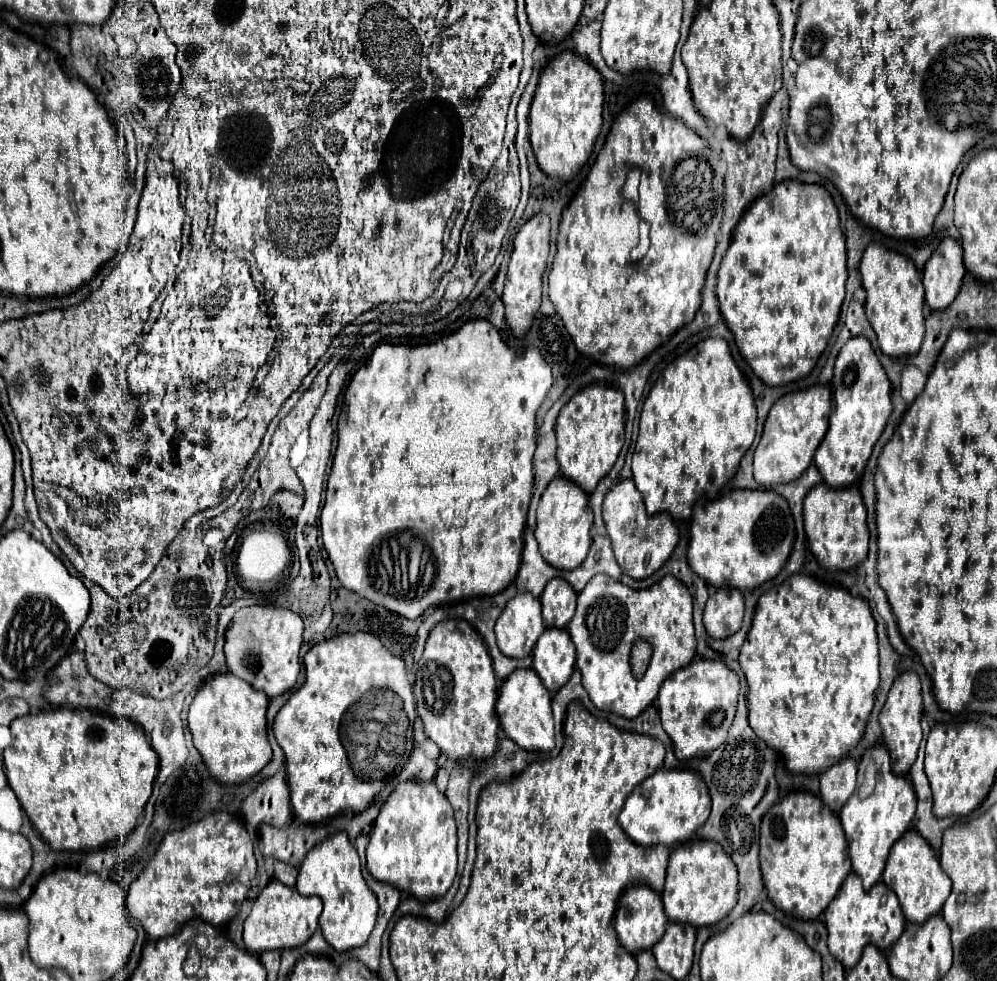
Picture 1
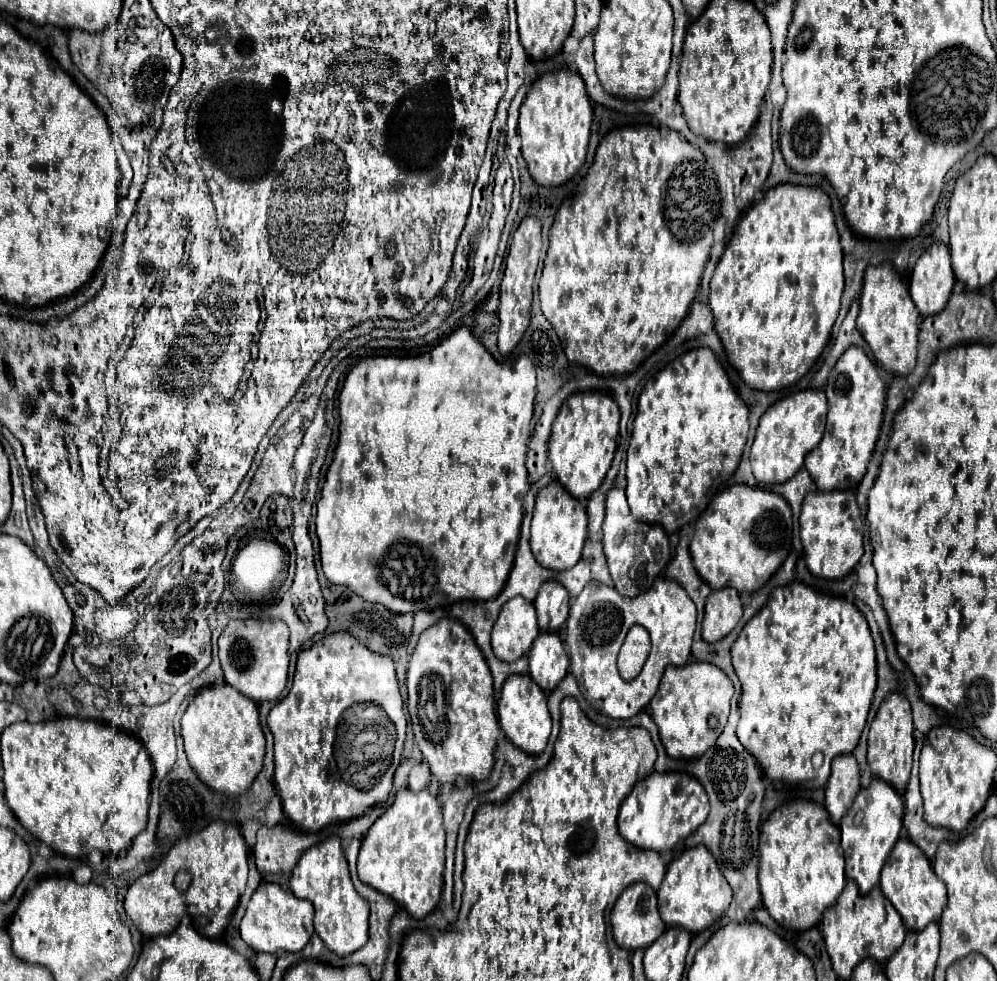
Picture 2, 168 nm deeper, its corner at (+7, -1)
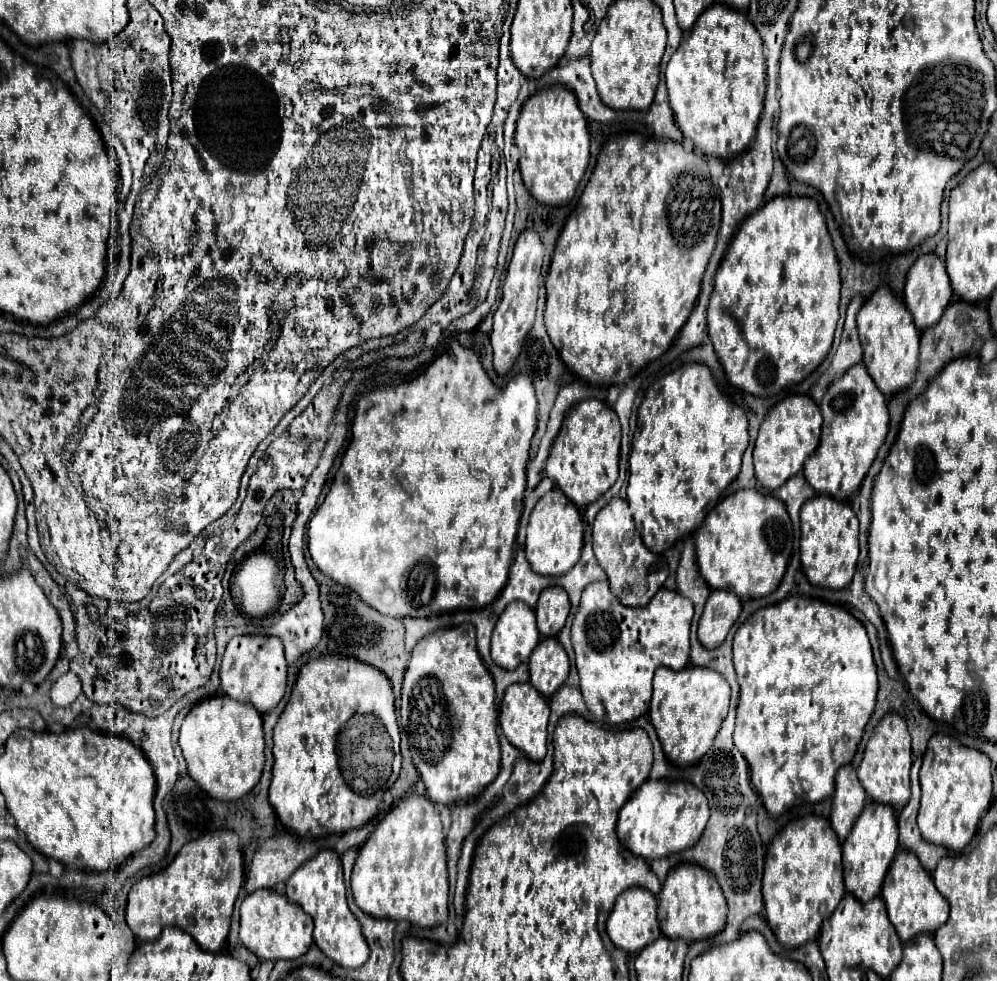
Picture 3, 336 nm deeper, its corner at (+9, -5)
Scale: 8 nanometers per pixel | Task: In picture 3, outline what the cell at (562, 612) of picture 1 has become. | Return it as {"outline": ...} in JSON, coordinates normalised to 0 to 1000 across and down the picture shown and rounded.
{"outline":[[[552,597],[542,606],[540,618],[538,618],[538,632],[540,632],[540,642],[546,650],[558,648],[572,626],[572,614],[570,606],[562,597]]]}

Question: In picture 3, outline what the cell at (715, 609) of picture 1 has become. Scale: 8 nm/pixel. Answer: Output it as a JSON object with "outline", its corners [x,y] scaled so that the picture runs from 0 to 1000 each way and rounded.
{"outline":[[[714,601],[700,638],[700,652],[706,661],[718,661],[740,632],[744,616],[736,603]]]}

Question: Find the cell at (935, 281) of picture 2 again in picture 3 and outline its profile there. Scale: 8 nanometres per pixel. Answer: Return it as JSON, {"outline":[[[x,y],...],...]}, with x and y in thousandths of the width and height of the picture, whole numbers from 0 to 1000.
{"outline":[[[939,259],[923,261],[911,275],[907,292],[907,310],[917,330],[923,336],[939,330],[953,304],[955,294],[947,267]]]}

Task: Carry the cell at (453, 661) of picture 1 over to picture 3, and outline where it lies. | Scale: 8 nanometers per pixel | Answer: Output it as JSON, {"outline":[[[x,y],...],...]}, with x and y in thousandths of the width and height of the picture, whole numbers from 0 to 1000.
{"outline":[[[473,636],[441,640],[419,652],[405,689],[401,730],[403,742],[409,748],[415,781],[419,783],[433,818],[437,820],[465,818],[471,811],[479,811],[499,791],[502,758],[499,758],[497,703],[495,693],[477,663],[477,644]]]}

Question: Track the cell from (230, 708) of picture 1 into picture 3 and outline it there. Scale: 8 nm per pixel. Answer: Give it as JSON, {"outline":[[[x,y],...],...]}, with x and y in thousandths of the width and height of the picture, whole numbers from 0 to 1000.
{"outline":[[[219,707],[199,716],[181,742],[181,762],[189,779],[189,789],[217,815],[239,815],[261,795],[265,781],[263,730],[253,718],[237,716]]]}

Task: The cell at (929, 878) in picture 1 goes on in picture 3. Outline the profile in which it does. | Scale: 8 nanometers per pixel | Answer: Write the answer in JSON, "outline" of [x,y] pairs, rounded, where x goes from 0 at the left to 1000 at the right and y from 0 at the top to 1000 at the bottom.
{"outline":[[[911,866],[899,869],[899,875],[885,901],[885,915],[889,919],[891,936],[897,942],[905,960],[911,960],[923,950],[937,950],[951,938],[951,917],[947,917],[947,913],[939,907],[933,889],[925,885],[919,871]]]}

